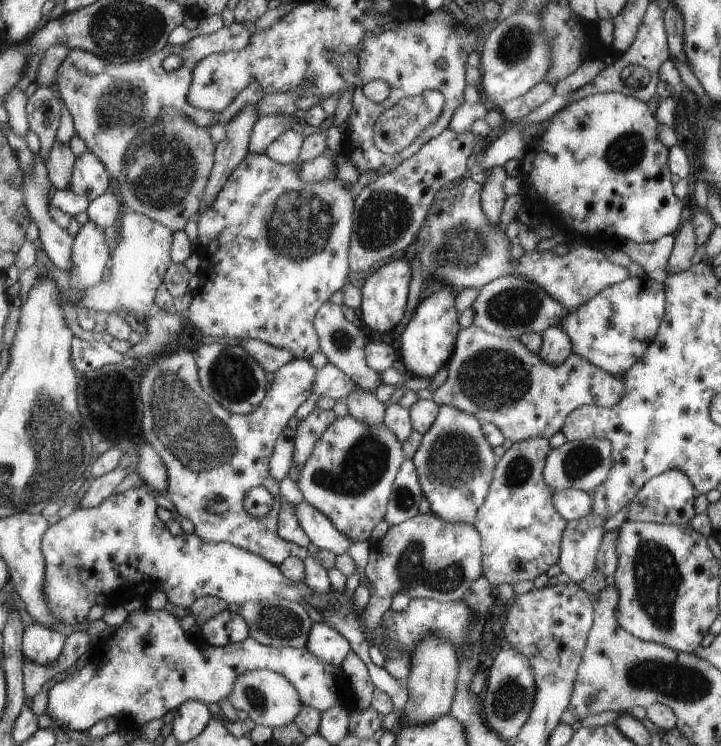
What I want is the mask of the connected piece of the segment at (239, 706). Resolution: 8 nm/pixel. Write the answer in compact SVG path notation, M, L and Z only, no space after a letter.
M267 669L245 671L236 679L232 692L226 698L230 702L229 707L246 712L255 725L269 728L285 727L293 722L303 706L293 684L284 676Z

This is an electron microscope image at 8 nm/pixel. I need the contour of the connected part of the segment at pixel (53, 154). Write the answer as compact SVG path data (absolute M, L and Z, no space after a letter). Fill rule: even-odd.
M53 141L51 148L46 154L44 165L49 182L56 190L68 188L75 157L68 144Z

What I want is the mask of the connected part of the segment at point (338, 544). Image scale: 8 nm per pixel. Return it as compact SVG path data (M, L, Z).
M303 499L294 504L294 515L311 544L317 546L318 550L328 550L340 555L353 543L336 529L336 525L324 513Z

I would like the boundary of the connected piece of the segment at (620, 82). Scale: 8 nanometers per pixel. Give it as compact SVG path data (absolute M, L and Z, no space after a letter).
M648 2L648 8L644 12L636 30L633 42L626 51L623 51L610 65L606 65L592 80L583 86L576 88L568 94L567 104L595 93L618 92L624 95L631 95L639 100L647 102L655 95L656 84L658 83L658 68L664 60L667 60L667 40L663 29L663 13L654 2Z

